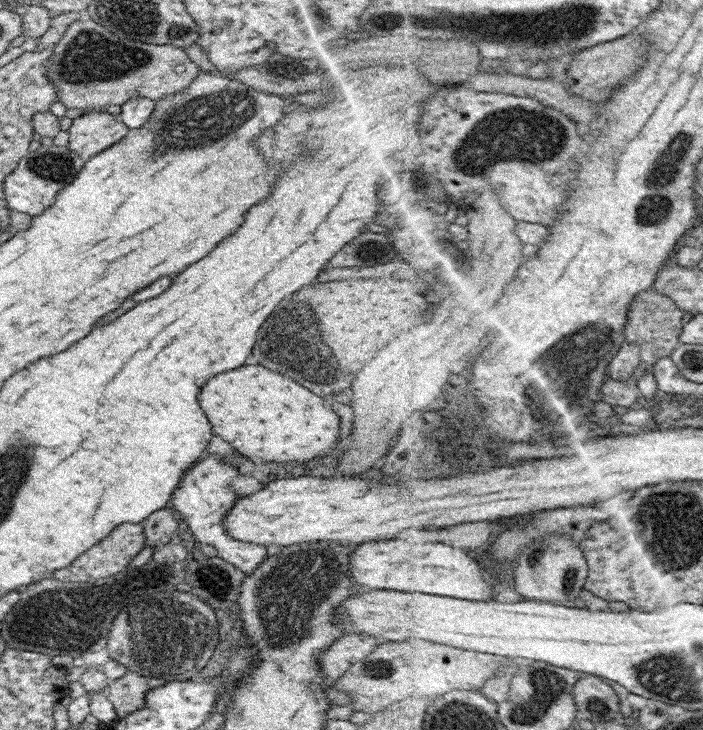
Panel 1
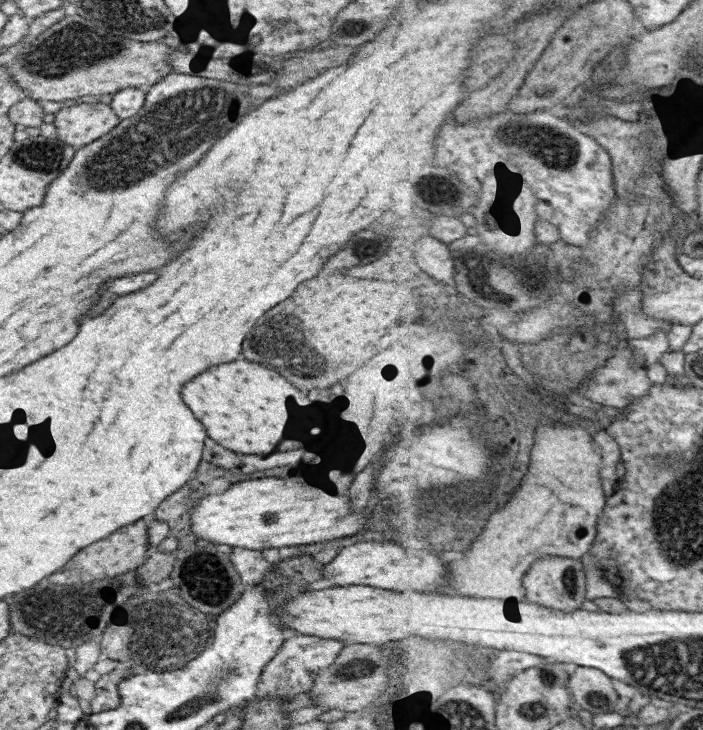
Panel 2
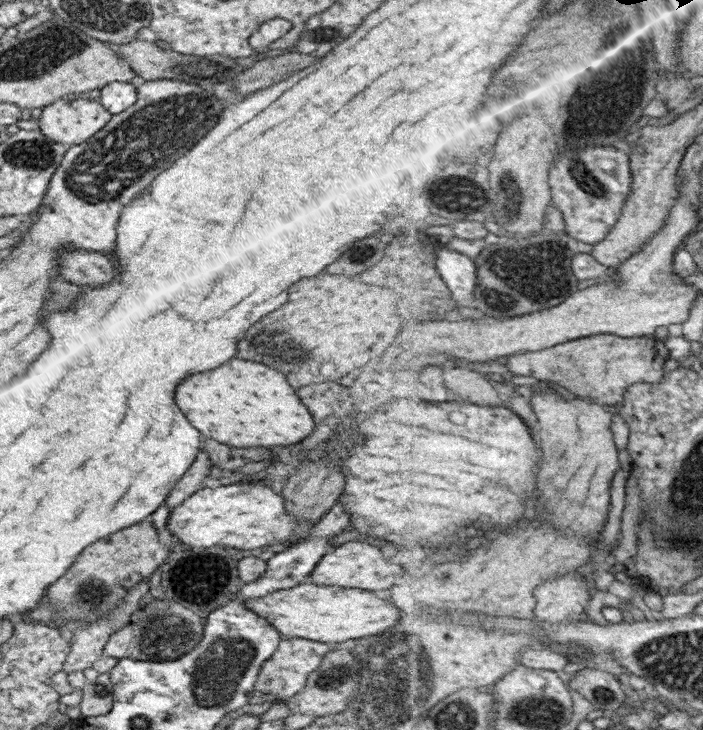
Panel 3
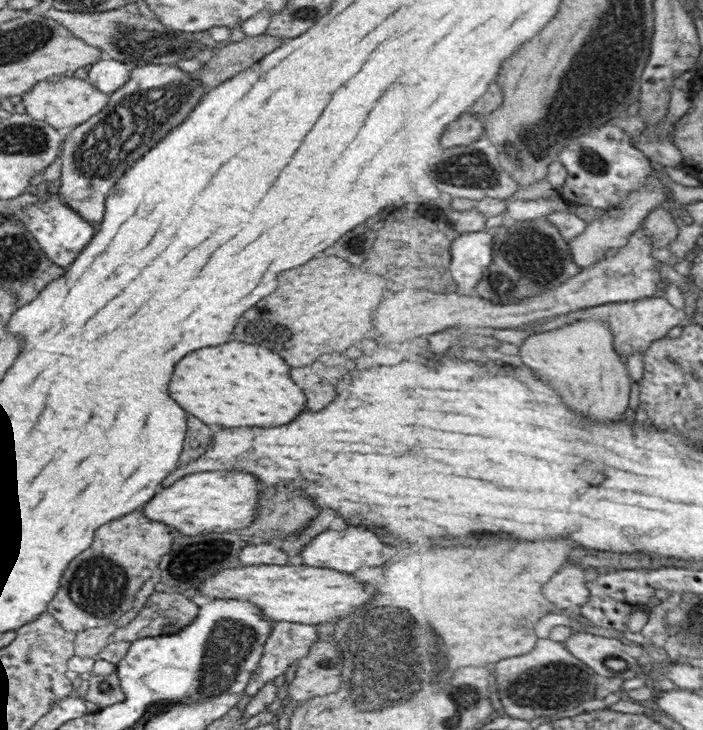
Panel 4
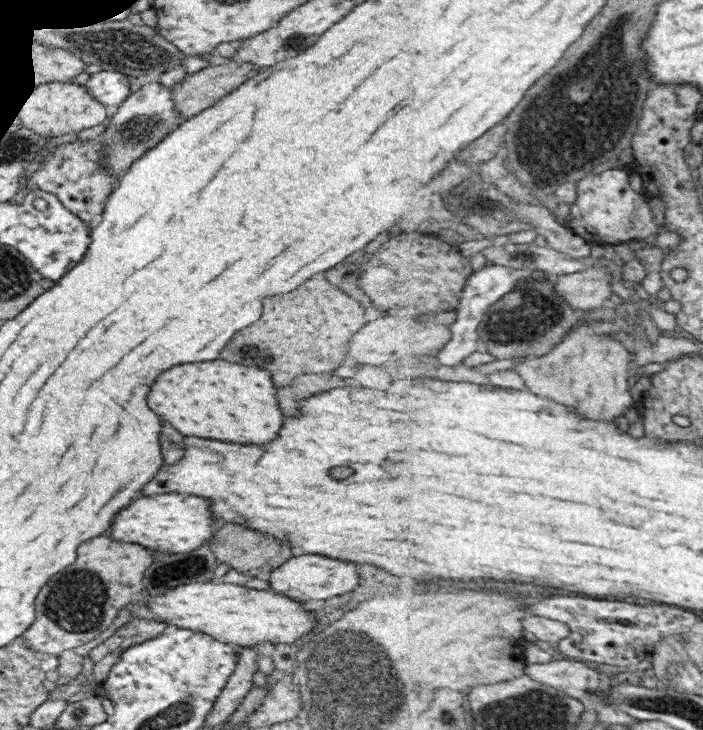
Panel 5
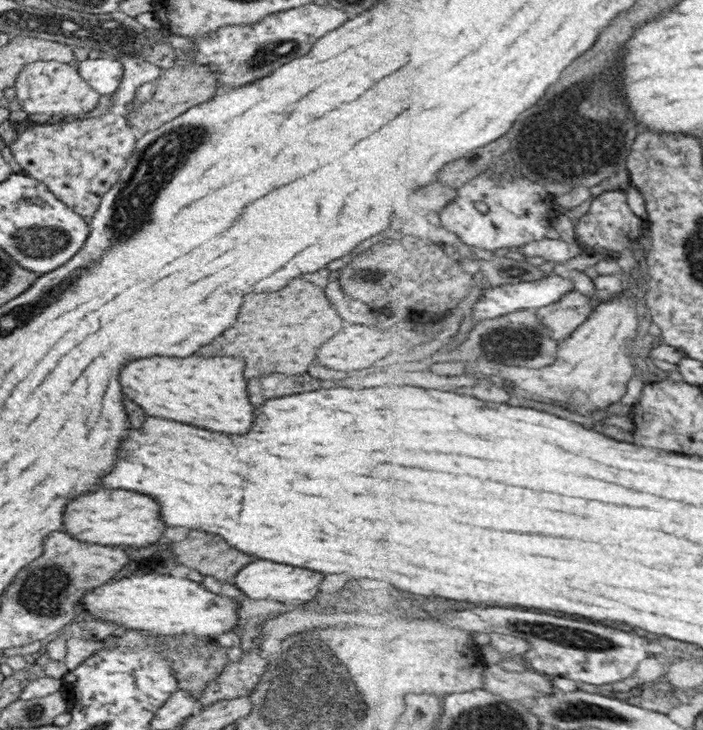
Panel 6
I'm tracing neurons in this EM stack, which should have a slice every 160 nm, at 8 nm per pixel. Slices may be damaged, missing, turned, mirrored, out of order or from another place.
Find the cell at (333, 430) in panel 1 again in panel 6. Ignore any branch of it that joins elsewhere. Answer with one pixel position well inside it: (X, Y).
(210, 393)

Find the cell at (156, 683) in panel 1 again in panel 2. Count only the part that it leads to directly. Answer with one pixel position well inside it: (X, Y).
(107, 697)

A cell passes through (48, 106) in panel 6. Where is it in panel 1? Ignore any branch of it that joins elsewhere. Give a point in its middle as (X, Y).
(89, 135)

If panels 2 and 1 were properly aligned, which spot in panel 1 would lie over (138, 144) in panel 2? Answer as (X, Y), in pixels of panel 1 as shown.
(141, 149)

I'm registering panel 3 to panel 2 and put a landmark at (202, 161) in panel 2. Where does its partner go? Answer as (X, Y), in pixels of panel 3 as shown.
(199, 163)

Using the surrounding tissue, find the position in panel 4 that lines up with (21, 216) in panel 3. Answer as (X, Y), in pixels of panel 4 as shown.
(24, 202)

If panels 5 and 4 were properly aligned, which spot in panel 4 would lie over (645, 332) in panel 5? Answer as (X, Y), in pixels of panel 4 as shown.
(648, 298)

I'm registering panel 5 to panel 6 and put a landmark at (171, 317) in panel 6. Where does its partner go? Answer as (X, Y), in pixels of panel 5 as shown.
(181, 322)

